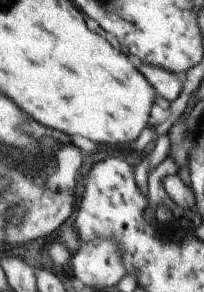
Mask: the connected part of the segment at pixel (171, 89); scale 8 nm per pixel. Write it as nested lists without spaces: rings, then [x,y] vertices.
[[[128,56],[130,64],[134,64],[134,68],[146,78],[146,82],[154,88],[154,92],[159,96],[162,104],[172,102],[178,98],[181,85],[176,80],[174,73],[162,70],[161,68],[150,66],[140,62],[138,58]]]

